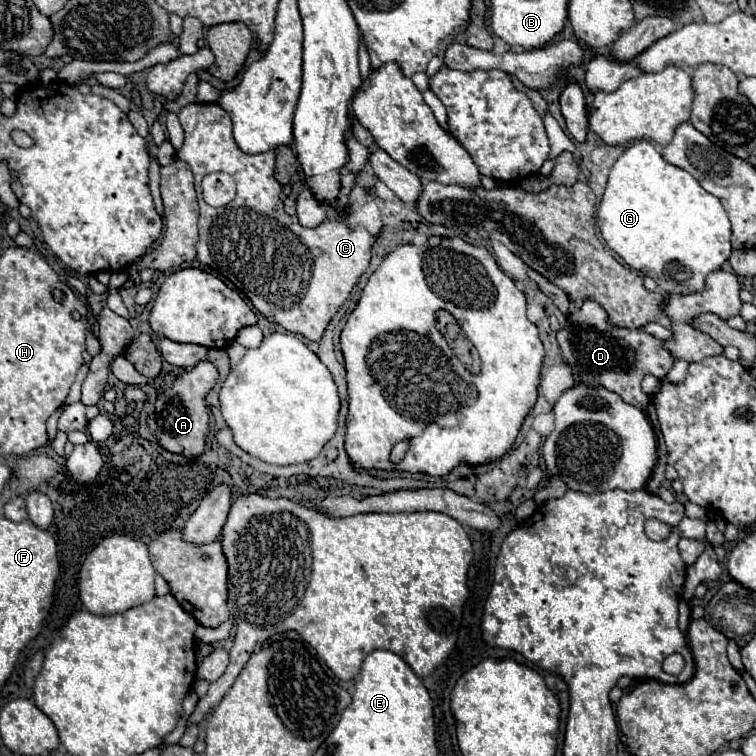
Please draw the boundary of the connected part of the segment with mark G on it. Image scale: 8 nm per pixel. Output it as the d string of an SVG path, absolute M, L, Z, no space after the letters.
M638 141L630 145L612 165L604 197L598 207L596 223L606 245L618 253L632 269L642 271L654 279L666 293L688 295L702 291L706 275L720 269L732 251L730 221L722 203L712 193L704 191L688 171L664 161L664 157L654 149L650 141Z

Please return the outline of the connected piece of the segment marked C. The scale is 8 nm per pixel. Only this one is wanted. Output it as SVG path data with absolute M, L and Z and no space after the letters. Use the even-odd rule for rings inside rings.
M192 103L178 113L178 119L184 129L184 145L178 151L178 159L184 159L190 165L194 173L194 185L198 189L198 203L200 203L198 261L202 265L208 265L216 273L220 273L236 289L240 289L268 321L278 323L290 333L298 333L310 341L320 343L330 319L342 307L348 293L358 283L358 277L368 269L370 247L374 241L372 235L360 225L350 227L348 223L336 221L336 219L326 219L314 229L300 227L296 217L290 217L284 213L284 205L280 201L282 187L274 179L276 155L274 153L246 155L241 152L232 139L232 121L228 113L218 107L218 103L204 103L204 105ZM214 171L230 173L238 185L234 201L218 209L202 201L200 187L198 187L202 177Z

